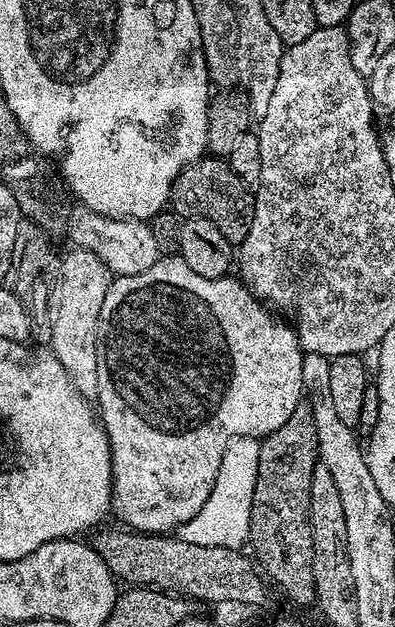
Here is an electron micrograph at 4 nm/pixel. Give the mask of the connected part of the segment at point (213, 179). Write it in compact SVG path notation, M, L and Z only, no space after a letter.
M203 155L199 161L193 161L184 171L176 175L176 179L170 188L169 208L173 210L179 218L203 217L210 220L219 228L220 234L231 243L241 243L248 235L248 227L252 227L254 218L254 198L251 190L246 188L246 184L232 171L229 160L213 155Z

